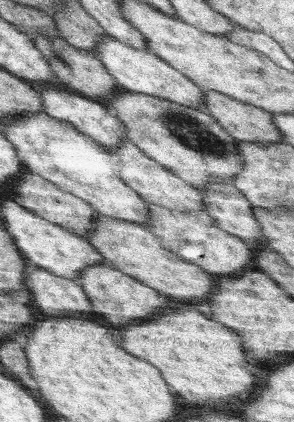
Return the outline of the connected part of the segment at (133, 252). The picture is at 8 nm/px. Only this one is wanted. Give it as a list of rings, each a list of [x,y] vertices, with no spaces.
[[[100,215],[95,228],[85,236],[85,240],[89,241],[104,260],[115,269],[170,298],[176,300],[179,298],[179,300],[197,304],[205,300],[209,292],[213,294],[215,290],[217,278],[213,278],[212,273],[208,273],[193,262],[186,261],[163,246],[161,239],[151,233],[147,225],[137,225],[123,219]]]

